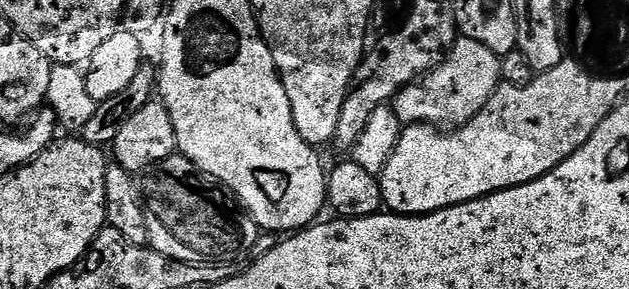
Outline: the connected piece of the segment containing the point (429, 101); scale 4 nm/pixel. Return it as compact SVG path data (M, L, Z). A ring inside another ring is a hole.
M464 37L456 39L442 60L431 70L401 87L393 95L389 106L403 125L459 125L468 122L485 107L490 96L497 90L501 81L500 58L477 41Z

